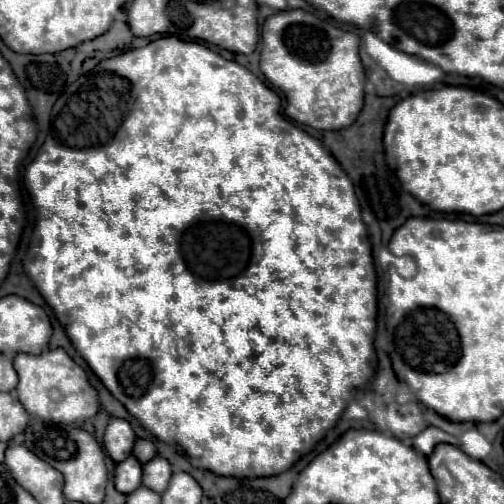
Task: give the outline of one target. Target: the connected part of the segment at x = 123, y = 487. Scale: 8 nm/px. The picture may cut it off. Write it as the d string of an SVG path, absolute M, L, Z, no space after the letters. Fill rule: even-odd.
M131 455L115 467L115 487L119 493L133 493L141 485L141 469L143 465Z

